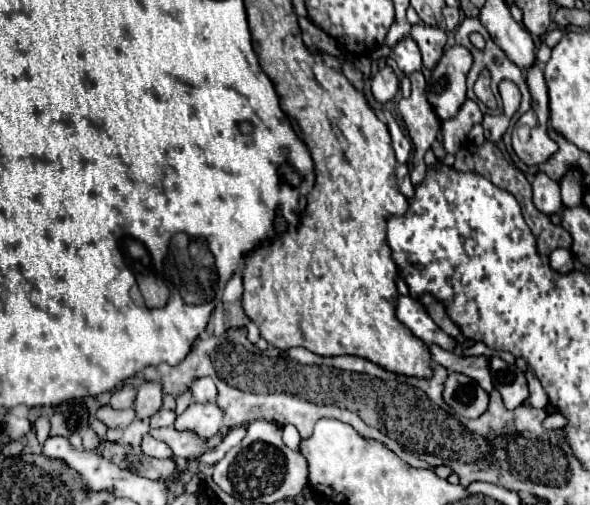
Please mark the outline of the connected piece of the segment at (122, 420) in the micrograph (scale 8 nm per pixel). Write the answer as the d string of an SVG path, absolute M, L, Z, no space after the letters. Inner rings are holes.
M103 406L97 410L97 418L103 420L109 428L127 428L137 416L133 408L127 410L115 410L111 406Z

